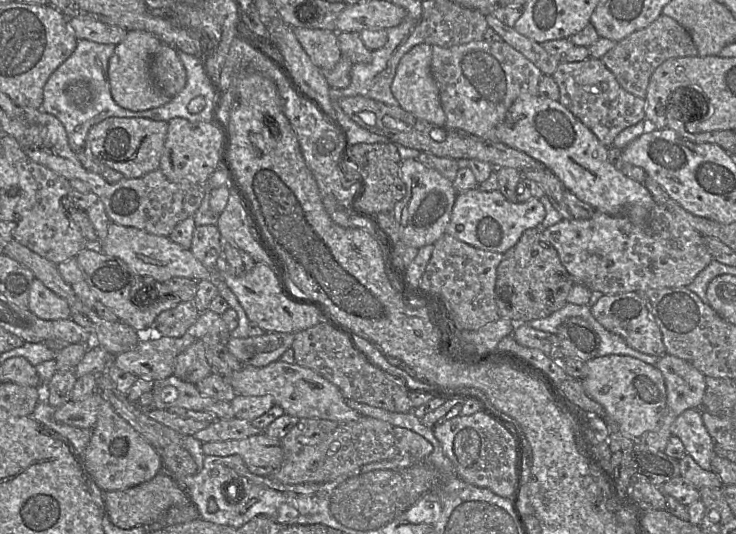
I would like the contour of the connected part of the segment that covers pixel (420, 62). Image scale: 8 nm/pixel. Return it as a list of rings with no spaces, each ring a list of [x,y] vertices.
[[[421,43],[411,48],[401,58],[391,85],[391,91],[399,106],[405,111],[436,126],[445,126],[446,114],[440,101],[439,89],[431,74],[431,47],[427,43]]]

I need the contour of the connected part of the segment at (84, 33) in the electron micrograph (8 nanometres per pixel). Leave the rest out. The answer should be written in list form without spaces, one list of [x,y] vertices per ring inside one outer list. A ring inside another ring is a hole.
[[[68,18],[68,24],[78,40],[86,39],[101,44],[117,45],[128,32],[121,27],[105,24],[92,18]]]

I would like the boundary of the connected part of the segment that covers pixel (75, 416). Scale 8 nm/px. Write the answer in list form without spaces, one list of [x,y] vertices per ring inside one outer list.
[[[96,391],[84,400],[65,403],[55,409],[54,420],[69,426],[92,429],[97,421],[99,407],[103,402],[103,397]]]

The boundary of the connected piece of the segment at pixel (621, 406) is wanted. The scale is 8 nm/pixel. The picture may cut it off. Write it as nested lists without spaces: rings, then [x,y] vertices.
[[[607,355],[586,361],[587,374],[581,383],[587,395],[605,409],[620,432],[639,440],[654,430],[666,412],[666,386],[660,370],[637,358]]]

